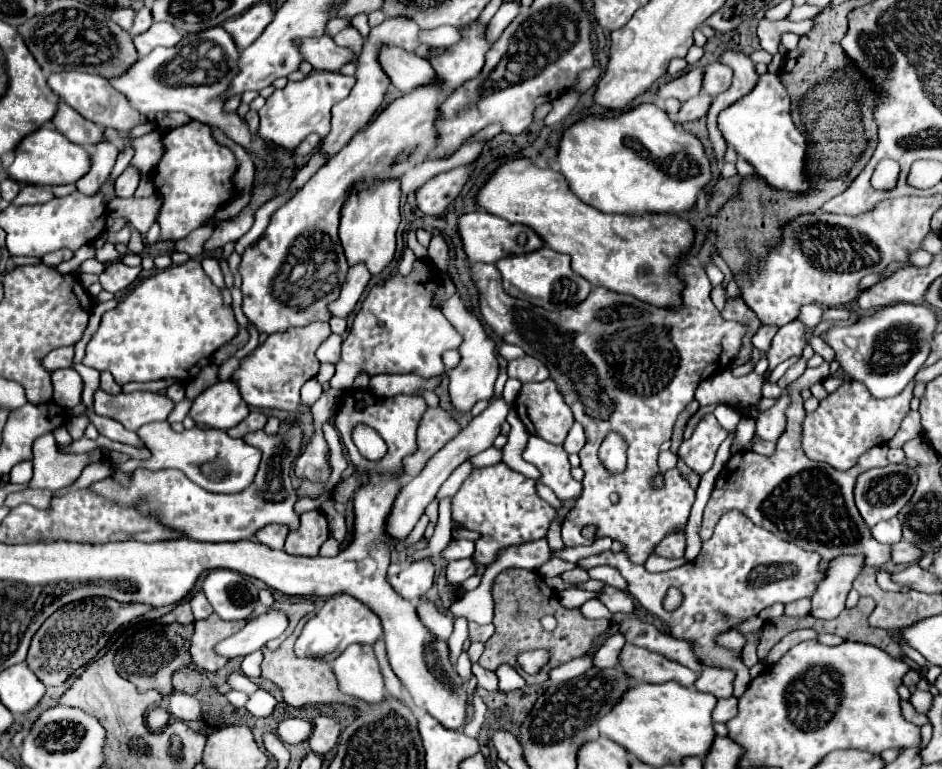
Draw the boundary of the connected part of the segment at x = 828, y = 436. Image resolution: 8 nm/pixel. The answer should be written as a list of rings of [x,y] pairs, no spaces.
[[[847,381],[835,393],[819,403],[813,413],[803,419],[801,447],[813,461],[825,461],[827,465],[847,471],[857,465],[857,459],[871,447],[887,443],[899,429],[903,417],[909,411],[915,381],[911,381],[899,395],[889,399],[875,399],[861,381]]]

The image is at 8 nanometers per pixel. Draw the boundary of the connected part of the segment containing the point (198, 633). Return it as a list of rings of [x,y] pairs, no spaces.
[[[211,615],[209,619],[195,623],[195,633],[191,637],[191,661],[193,665],[204,672],[216,672],[229,661],[227,657],[219,657],[215,653],[215,645],[233,635],[243,627],[243,621],[223,621],[219,615]]]

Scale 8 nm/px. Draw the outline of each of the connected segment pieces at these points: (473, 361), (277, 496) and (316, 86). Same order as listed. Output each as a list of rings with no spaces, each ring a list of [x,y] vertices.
[[[455,291],[445,303],[443,303],[443,315],[459,329],[459,333],[463,333],[465,341],[459,349],[461,353],[461,363],[449,371],[449,393],[451,393],[451,403],[459,413],[469,411],[477,401],[481,399],[491,399],[493,397],[493,385],[497,381],[499,375],[499,361],[497,361],[497,349],[495,349],[495,341],[487,335],[483,323],[479,321],[479,317],[475,313],[471,313],[461,295]]]
[[[299,425],[283,427],[279,435],[267,435],[263,431],[249,433],[245,441],[261,449],[263,459],[255,477],[255,483],[237,495],[215,495],[193,481],[189,481],[179,469],[163,469],[163,471],[133,471],[133,479],[129,487],[121,487],[111,479],[103,479],[93,483],[91,489],[103,497],[117,499],[125,505],[137,505],[143,513],[157,513],[165,525],[181,531],[183,535],[197,541],[239,541],[251,539],[255,531],[265,527],[267,523],[283,523],[293,531],[297,527],[295,503],[299,501],[293,485],[291,485],[291,465],[295,457],[301,453],[301,429]]]
[[[311,71],[303,81],[289,81],[287,87],[275,89],[275,93],[259,109],[259,137],[285,149],[295,149],[311,133],[327,137],[331,131],[331,107],[349,95],[351,83],[355,83],[355,79],[341,73]]]

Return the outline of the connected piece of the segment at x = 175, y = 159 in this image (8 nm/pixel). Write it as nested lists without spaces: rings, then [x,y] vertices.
[[[193,119],[163,133],[161,143],[163,155],[153,173],[155,191],[163,201],[157,223],[161,227],[161,239],[179,241],[201,227],[209,217],[213,217],[235,197],[233,175],[237,171],[237,161],[231,149],[215,141],[211,127]]]

